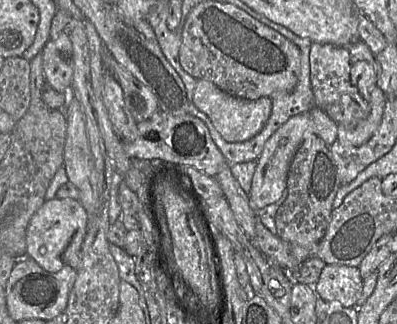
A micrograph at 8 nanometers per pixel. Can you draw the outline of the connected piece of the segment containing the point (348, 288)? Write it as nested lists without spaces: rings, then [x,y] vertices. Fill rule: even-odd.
[[[332,264],[322,269],[313,288],[324,300],[354,307],[362,295],[363,281],[358,267]]]

